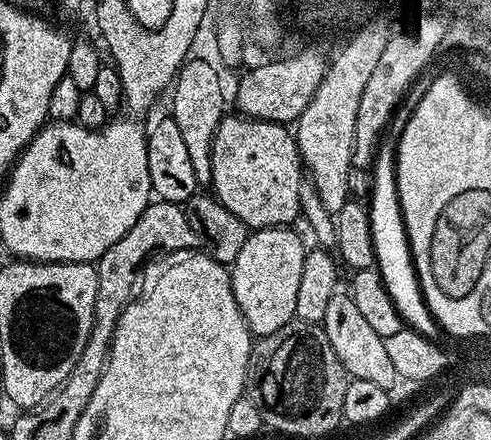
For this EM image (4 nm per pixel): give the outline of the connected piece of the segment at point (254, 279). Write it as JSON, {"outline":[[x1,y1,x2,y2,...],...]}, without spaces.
{"outline":[[284,226,252,231,239,256,231,264,235,304,239,304,239,312,243,312,247,320,249,333,257,338,279,332,279,328,294,321,295,299,307,253,307,246,301,243,295,231]]}

